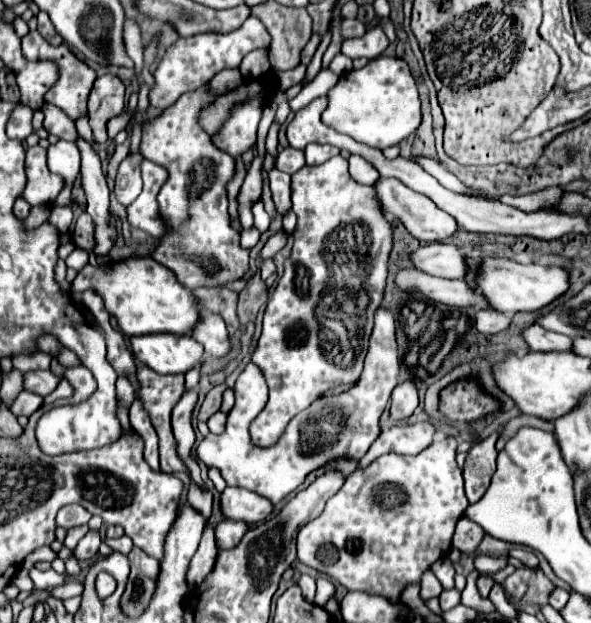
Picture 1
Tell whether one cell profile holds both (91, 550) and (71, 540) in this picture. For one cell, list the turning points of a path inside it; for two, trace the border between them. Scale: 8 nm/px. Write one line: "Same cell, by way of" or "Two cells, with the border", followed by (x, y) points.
Two cells, with the border (73, 551), (75, 550), (75, 547), (78, 545), (78, 542), (80, 542), (80, 540), (82, 540), (82, 538), (86, 536), (89, 530)

